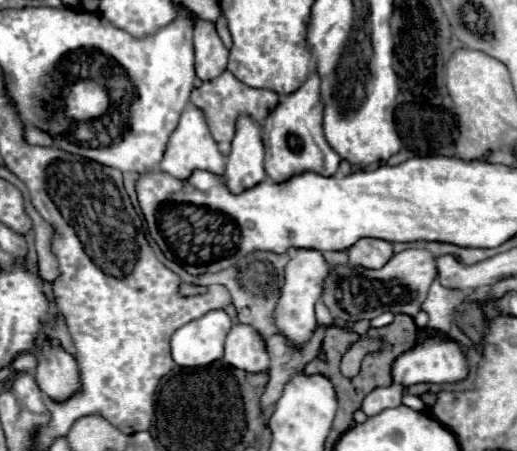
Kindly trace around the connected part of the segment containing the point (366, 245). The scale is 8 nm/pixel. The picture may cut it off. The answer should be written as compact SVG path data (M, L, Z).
M359 239L355 245L349 247L349 261L353 265L361 265L367 269L379 269L389 261L393 255L393 243L383 241L383 239Z

